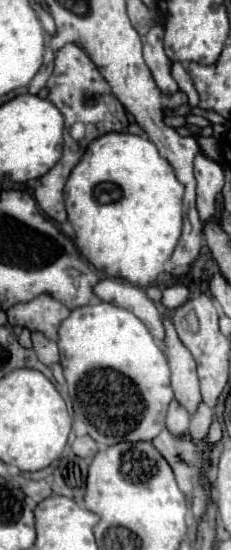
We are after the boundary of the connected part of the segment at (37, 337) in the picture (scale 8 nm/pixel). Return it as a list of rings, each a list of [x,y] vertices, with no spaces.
[[[32,332],[32,344],[34,352],[38,354],[38,360],[46,366],[52,366],[58,362],[58,346],[56,342],[48,340],[42,332]]]

